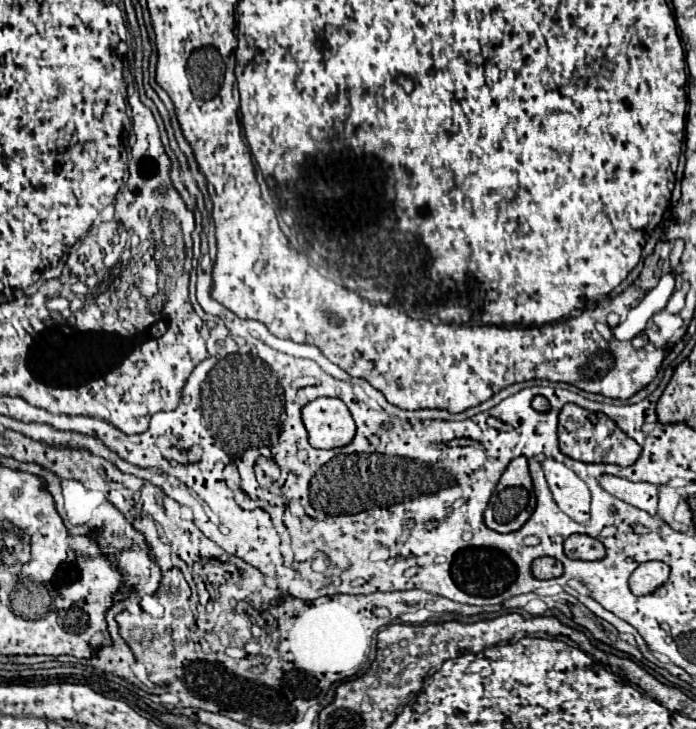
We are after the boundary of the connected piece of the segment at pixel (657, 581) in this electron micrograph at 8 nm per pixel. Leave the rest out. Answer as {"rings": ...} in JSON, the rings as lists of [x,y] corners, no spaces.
{"rings":[[[644,562],[630,576],[630,590],[634,596],[652,594],[670,576],[670,568],[664,562]]]}

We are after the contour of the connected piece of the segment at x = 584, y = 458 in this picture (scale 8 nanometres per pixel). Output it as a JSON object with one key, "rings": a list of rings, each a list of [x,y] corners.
{"rings":[[[566,404],[558,418],[558,442],[560,452],[580,460],[580,462],[592,462],[592,464],[616,464],[616,466],[630,466],[638,460],[642,448],[628,438],[606,414],[602,412],[588,412],[582,410],[576,404]]]}

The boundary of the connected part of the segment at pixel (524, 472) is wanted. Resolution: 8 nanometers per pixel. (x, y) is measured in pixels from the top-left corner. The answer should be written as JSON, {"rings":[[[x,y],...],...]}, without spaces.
{"rings":[[[520,456],[510,462],[508,470],[496,484],[496,490],[490,498],[490,506],[484,512],[486,526],[500,534],[516,532],[526,524],[534,508],[536,496],[528,472],[528,462],[524,456]]]}

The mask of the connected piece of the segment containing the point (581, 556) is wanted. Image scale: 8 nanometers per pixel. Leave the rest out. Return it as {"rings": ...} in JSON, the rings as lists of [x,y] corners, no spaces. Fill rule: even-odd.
{"rings":[[[572,534],[566,542],[564,542],[564,554],[572,560],[586,560],[586,562],[594,562],[594,560],[602,560],[604,558],[604,546],[600,540],[586,536],[586,534]]]}

